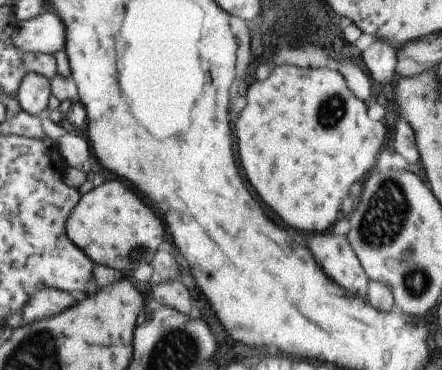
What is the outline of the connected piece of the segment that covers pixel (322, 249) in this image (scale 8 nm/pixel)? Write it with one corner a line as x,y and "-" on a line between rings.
311,234
305,238
305,246
311,256
315,256
313,260
317,260
319,270
323,270
329,280
335,280
335,284
351,296
365,298
369,282
343,236

